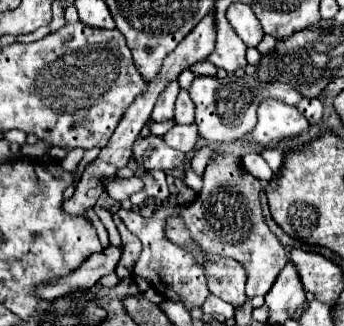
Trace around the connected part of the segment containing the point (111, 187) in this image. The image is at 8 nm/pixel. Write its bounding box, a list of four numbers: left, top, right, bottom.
[105,177,143,201]

